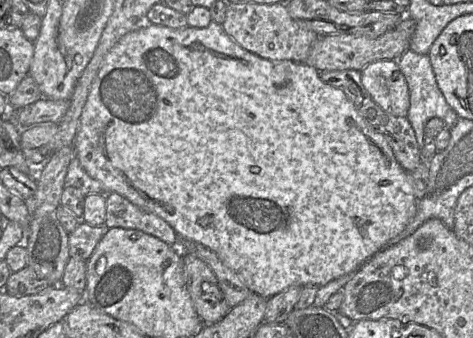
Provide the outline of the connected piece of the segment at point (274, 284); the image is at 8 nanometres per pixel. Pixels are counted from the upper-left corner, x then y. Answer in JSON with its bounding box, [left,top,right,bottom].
[74,20,418,299]

